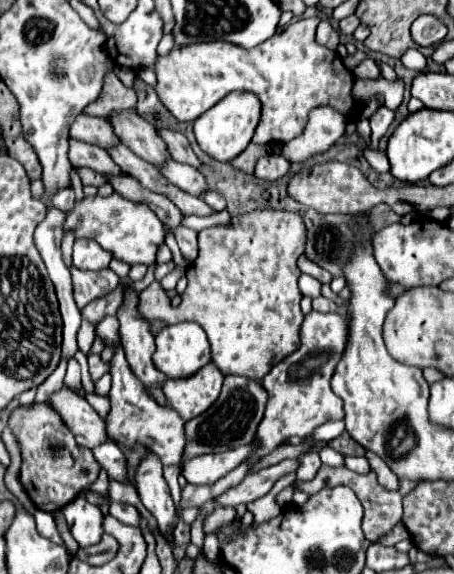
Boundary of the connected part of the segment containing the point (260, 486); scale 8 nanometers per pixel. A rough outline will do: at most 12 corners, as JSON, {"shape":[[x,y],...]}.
{"shape":[[298,459],[246,475],[216,497],[216,507],[248,505],[264,497]]}

